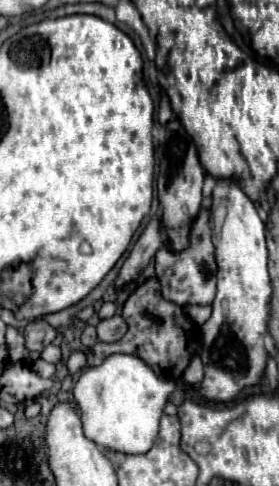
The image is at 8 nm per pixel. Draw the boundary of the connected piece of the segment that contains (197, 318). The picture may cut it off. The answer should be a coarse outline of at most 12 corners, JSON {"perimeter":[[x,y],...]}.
{"perimeter":[[186,306],[186,314],[200,326],[210,306]]}

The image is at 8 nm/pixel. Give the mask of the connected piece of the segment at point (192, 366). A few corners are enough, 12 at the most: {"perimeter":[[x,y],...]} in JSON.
{"perimeter":[[200,356],[192,358],[182,380],[198,384],[202,380]]}

